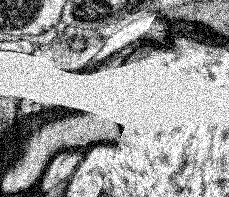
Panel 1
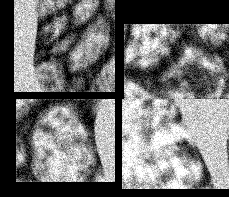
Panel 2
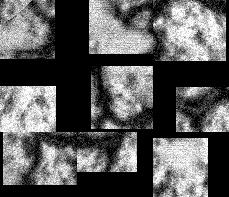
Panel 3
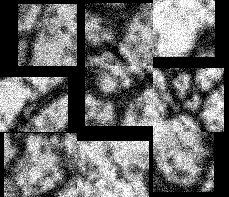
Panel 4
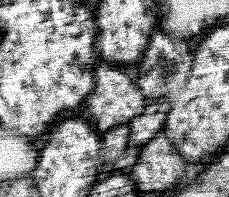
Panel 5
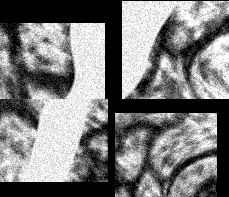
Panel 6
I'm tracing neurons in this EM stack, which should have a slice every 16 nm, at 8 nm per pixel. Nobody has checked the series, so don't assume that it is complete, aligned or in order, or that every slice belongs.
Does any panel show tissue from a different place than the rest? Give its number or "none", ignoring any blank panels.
1

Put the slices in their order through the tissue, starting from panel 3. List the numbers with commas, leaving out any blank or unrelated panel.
3, 4, 6, 5, 2

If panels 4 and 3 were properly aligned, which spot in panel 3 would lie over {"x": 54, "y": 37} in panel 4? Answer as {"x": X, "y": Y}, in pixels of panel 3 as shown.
{"x": 181, "y": 196}

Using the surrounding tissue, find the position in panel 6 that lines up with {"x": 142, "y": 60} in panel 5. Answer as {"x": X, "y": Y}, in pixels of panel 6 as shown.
{"x": 149, "y": 80}

